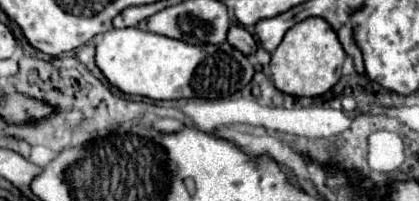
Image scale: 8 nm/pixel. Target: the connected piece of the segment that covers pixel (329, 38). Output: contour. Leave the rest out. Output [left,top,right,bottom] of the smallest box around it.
[271,18,345,96]

